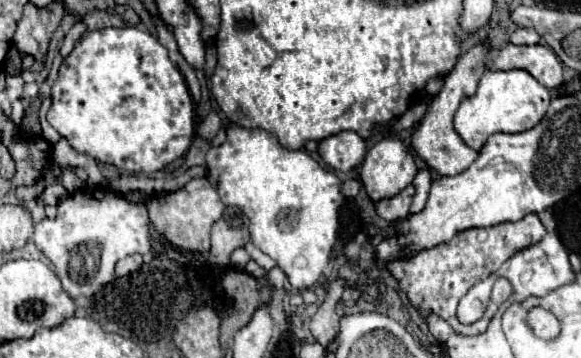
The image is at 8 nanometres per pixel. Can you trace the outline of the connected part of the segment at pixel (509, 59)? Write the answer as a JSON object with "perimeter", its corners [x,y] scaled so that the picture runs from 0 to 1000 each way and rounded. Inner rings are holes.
{"perimeter":[[[871,120],[850,159],[843,193],[850,198],[902,193],[943,249],[954,249],[967,232],[967,176],[964,165],[957,165],[954,142],[947,142],[947,131],[940,126],[892,131],[885,120]]]}

